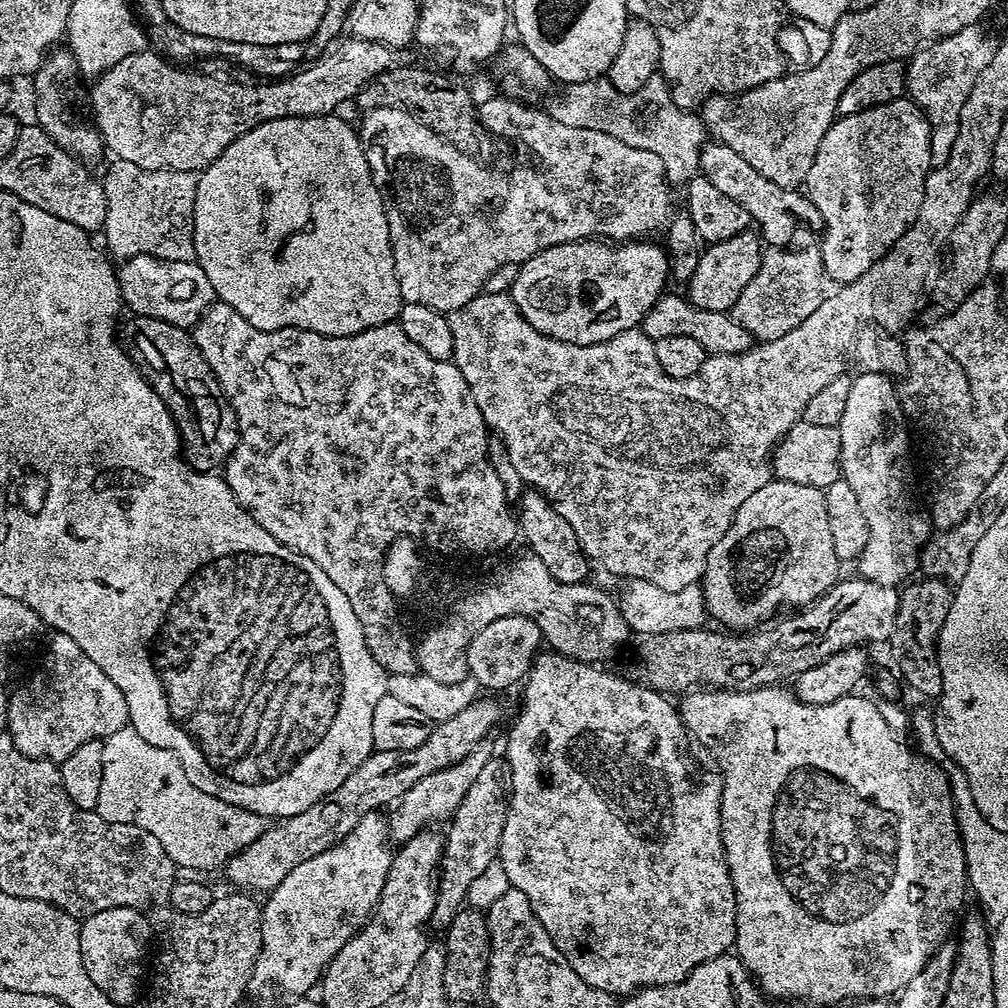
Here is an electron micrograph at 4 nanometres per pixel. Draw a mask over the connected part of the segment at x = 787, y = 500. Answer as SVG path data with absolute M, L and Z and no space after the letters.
M773 478L738 506L732 515L730 530L714 542L702 575L705 610L711 619L721 624L717 624L721 629L744 634L759 629L763 620L771 621L771 616L787 604L807 606L819 599L837 582L840 568L842 562L838 554L834 554L834 537L830 535L830 522L826 519L824 489Z

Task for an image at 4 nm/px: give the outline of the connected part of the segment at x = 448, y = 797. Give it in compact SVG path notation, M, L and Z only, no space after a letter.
M477 750L461 764L455 764L441 772L426 774L422 782L414 782L414 786L406 790L406 794L391 809L392 816L387 817L388 831L397 845L403 846L410 838L414 838L414 834L425 831L429 826L436 826L439 820L447 821L454 816L459 804L466 797L466 792L473 785L474 778L481 773L486 759L485 753L482 753L483 751Z

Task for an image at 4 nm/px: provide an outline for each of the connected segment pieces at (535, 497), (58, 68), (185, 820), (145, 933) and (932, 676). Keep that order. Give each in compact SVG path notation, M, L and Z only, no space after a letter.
M525 489L518 499L516 509L517 527L521 536L526 540L531 555L538 558L546 566L551 576L563 584L583 583L589 576L590 562L584 555L583 548L574 534L573 527L563 520L553 506L536 489Z
M64 46L49 51L40 67L31 77L30 83L36 91L36 120L35 123L49 137L57 148L75 156L81 162L96 160L100 152L105 151L103 140L96 125L91 119L84 120L84 112L80 109L80 99L85 99L86 92L80 89L82 73L76 64L74 54Z
M131 726L110 734L104 741L102 791L98 794L95 812L106 818L106 822L142 826L142 830L162 842L162 850L166 850L181 869L219 869L266 831L265 817L202 794L202 790L186 778L182 762L178 762L170 750L150 746Z
M138 908L98 910L98 914L83 917L80 926L82 966L90 974L90 982L117 1006L132 1004L140 996L140 983L145 983L144 959L149 959L153 943L152 928L147 915Z
M944 578L919 579L905 583L899 593L897 621L894 622L890 646L892 660L900 671L899 679L904 679L914 691L936 698L942 690L942 670L936 647L940 641L940 631L946 622L946 614L950 614L954 588Z

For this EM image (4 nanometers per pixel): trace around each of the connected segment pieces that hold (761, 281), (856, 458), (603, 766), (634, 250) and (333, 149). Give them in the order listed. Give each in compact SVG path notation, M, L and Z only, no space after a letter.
M819 247L804 248L801 252L768 252L765 251L760 257L758 272L754 278L750 278L750 286L742 290L742 298L734 302L731 315L742 327L745 327L757 341L763 342L782 338L782 334L790 334L798 322L806 322L814 310L818 310L821 300L826 295L826 277Z
M861 371L859 375L852 376L850 394L846 397L846 410L842 410L838 425L840 475L843 480L850 482L850 490L854 490L854 495L858 497L858 506L862 506L862 514L866 517L866 526L870 530L870 538L858 557L859 575L874 582L896 586L907 581L913 575L912 571L917 571L920 550L930 535L930 520L925 513L923 516L918 509L912 508L912 492L908 489L910 428L900 405L897 385L882 374Z
M544 650L532 661L532 669L529 670L526 677L524 688L524 709L520 712L520 717L512 724L512 729L508 732L508 758L506 757L506 768L510 773L510 795L508 797L508 817L505 820L505 829L502 830L501 846L498 857L498 863L502 870L506 870L506 878L511 887L522 891L533 904L534 914L545 927L546 933L553 939L558 950L562 952L563 957L574 966L578 978L586 982L591 988L597 988L607 992L613 998L623 998L630 996L634 992L639 992L641 988L653 988L654 986L666 986L667 984L677 984L687 978L692 971L702 962L710 958L718 958L725 955L735 945L736 942L736 891L732 875L728 869L728 859L724 853L724 843L722 842L722 822L720 821L720 803L722 802L723 779L719 775L708 776L705 780L699 780L692 773L690 765L684 761L684 756L680 753L680 744L676 739L682 733L682 721L680 713L675 703L671 704L667 695L654 691L652 688L645 688L642 684L633 680L623 680L620 676L615 676L612 672L607 672L607 667L597 666L592 662L582 660L571 660L568 656L563 656L561 652Z
M593 238L590 240L575 240L569 244L550 246L546 250L542 250L538 254L531 256L525 264L520 265L518 278L514 282L510 293L512 301L518 306L518 310L526 318L526 322L530 322L530 326L534 326L534 330L538 330L550 338L561 340L562 342L570 342L571 344L597 344L598 342L606 342L626 330L637 327L650 308L654 306L656 300L666 292L664 283L669 283L670 280L668 275L668 253L661 245L659 248L656 244L648 243L652 242L605 242L603 239Z
M329 114L326 116L295 116L294 118L274 118L274 122L262 122L258 126L254 126L254 130L250 130L246 134L242 134L238 138L234 138L234 142L230 142L230 146L226 146L226 150L222 150L222 154L218 154L218 158L214 158L214 162L210 167L205 168L199 173L196 182L196 197L194 198L194 214L192 215L192 241L194 242L194 257L200 269L206 274L206 278L210 278L210 286L212 287L215 299L221 304L228 304L234 310L238 310L238 314L242 314L242 318L246 318L246 322L250 322L250 326L254 326L258 330L282 330L283 328L301 328L302 330L310 330L317 332L323 336L353 336L359 332L365 332L371 328L377 328L383 324L393 323L399 317L400 305L400 287L398 286L398 278L394 270L394 258L392 257L392 243L390 242L390 230L386 222L386 210L382 198L378 194L378 186L372 177L370 166L366 162L366 154L360 145L360 137L357 129L352 128L344 120L339 120L339 115Z

